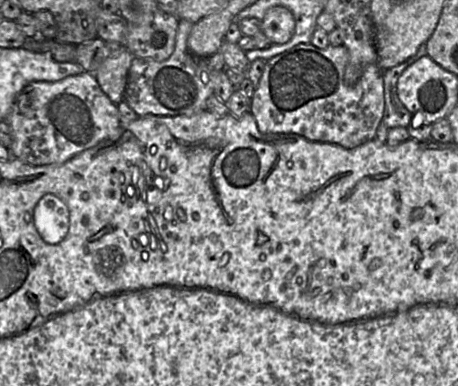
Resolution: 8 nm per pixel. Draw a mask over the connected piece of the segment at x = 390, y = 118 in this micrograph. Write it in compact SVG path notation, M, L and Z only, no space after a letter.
M401 63L390 69L384 70L384 114L382 123L388 129L394 127L408 127L413 114L399 100L397 95L397 82L403 71L412 63Z

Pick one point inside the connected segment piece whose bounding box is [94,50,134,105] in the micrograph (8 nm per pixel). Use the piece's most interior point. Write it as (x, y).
(112, 75)

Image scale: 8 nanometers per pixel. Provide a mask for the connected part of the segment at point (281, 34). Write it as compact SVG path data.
M282 6L270 8L261 20L261 33L273 45L288 42L295 31L295 19L291 11Z

